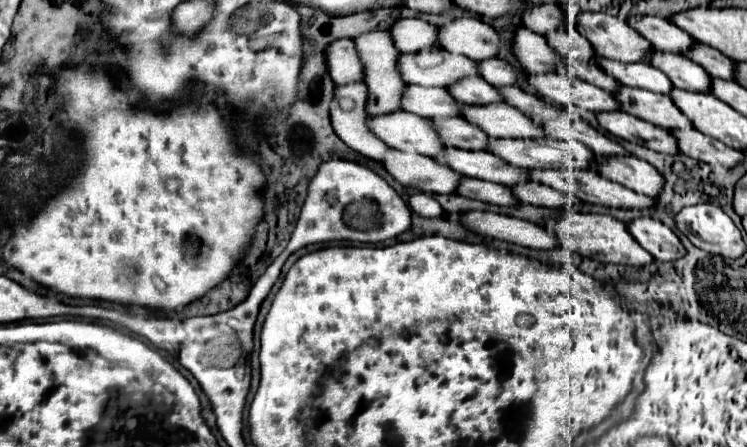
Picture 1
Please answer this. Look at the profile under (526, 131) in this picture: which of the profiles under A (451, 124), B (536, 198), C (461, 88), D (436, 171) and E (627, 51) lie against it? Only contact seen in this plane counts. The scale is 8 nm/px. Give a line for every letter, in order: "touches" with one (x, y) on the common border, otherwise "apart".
A: touches (477, 125)
B: apart
C: touches (483, 105)
D: apart
E: apart

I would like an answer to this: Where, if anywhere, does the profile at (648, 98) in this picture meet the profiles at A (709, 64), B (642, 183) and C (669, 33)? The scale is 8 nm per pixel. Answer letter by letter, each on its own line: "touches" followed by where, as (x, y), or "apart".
A: apart
B: apart
C: apart

